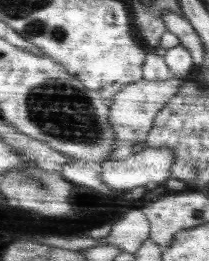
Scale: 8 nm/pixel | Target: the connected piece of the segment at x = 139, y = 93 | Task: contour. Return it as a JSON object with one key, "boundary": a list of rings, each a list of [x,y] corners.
{"boundary":[[[191,74],[184,76],[172,76],[164,81],[148,81],[144,77],[134,83],[134,85],[125,85],[124,88],[112,99],[110,107],[110,122],[113,129],[116,130],[116,149],[112,153],[110,160],[119,160],[133,153],[138,153],[138,145],[146,147],[146,140],[157,116],[161,113],[166,104],[173,100],[181,91],[181,86],[191,78]]]}

